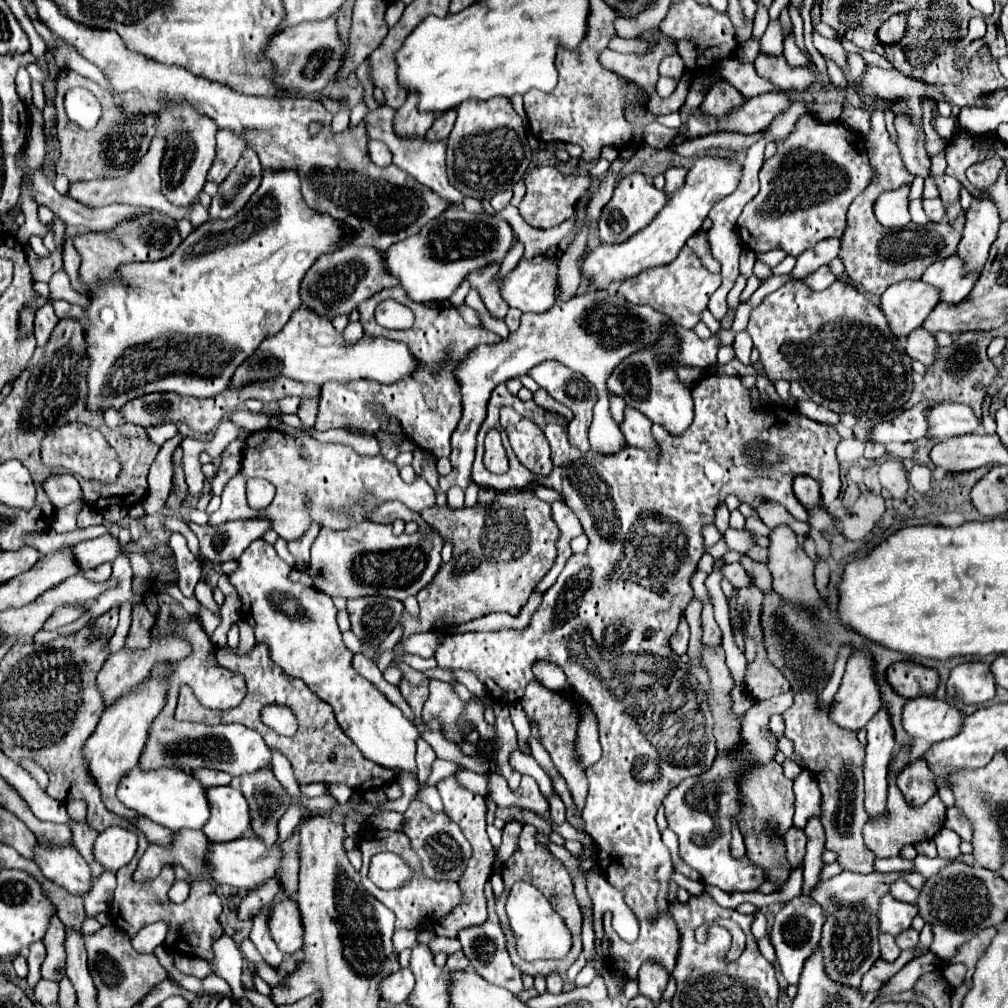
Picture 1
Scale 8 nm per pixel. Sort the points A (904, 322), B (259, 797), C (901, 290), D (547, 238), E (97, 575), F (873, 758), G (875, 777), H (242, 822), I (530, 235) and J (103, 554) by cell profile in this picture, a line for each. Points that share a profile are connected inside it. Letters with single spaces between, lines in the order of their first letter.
A C
B
D I
E
F G
H
J

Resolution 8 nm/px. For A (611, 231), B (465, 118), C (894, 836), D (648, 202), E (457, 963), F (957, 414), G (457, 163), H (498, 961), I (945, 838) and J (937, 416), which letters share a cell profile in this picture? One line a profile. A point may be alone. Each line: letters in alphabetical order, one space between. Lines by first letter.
A D
B G
C
E
F J
H
I

